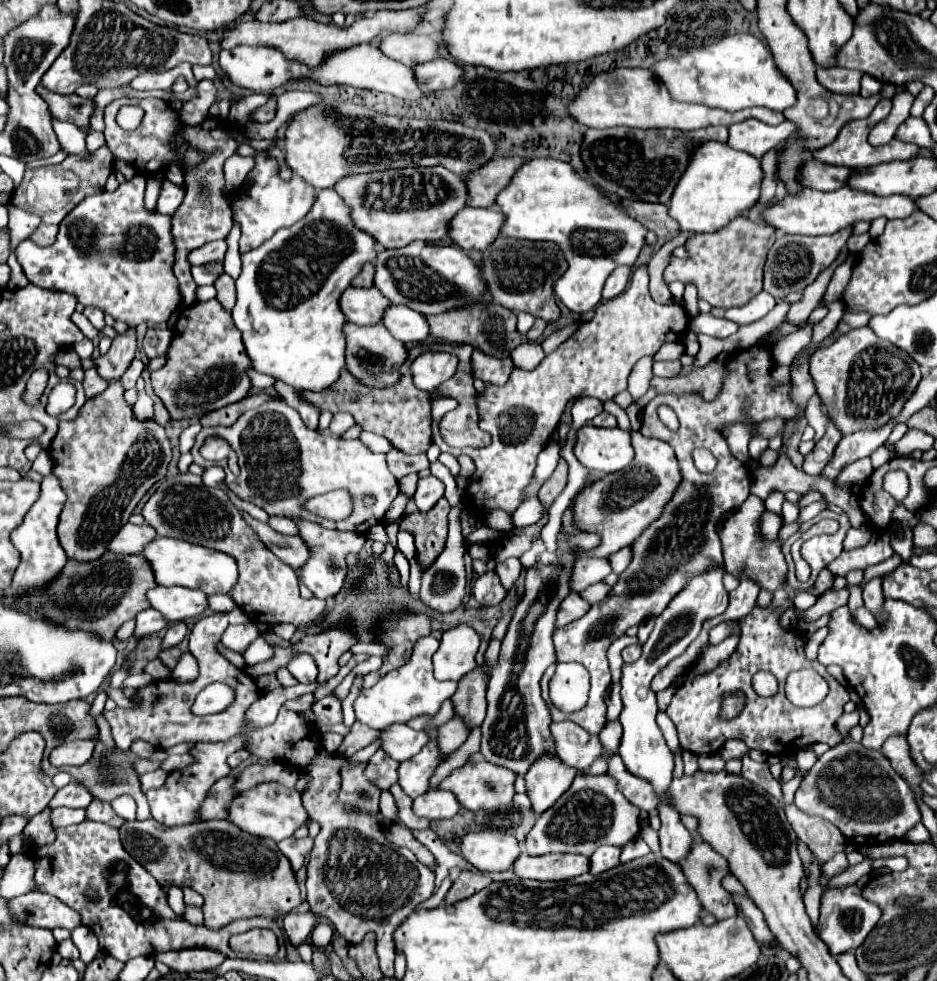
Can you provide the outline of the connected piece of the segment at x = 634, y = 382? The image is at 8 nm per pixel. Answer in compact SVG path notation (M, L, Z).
M643 357L631 371L629 375L629 387L627 391L633 395L633 399L639 399L647 393L649 389L649 381L653 377L651 373L651 365L653 365L653 357Z

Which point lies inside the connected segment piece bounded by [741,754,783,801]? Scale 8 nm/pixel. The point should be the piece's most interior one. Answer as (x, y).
(756, 772)

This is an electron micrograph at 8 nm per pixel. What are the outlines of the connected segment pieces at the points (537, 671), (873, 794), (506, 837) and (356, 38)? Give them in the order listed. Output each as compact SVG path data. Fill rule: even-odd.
M557 553L557 557L561 561L567 561L567 567L561 569L557 565L535 565L525 569L525 597L519 601L509 631L503 639L501 645L501 653L499 653L499 663L497 667L493 667L491 671L491 679L489 679L489 687L487 687L487 717L481 725L481 749L479 753L483 755L483 759L507 767L519 775L525 775L529 765L543 753L543 751L555 751L553 749L553 739L549 733L549 725L551 725L551 717L549 717L549 707L545 705L545 701L541 699L541 687L539 687L539 679L543 675L543 671L555 663L555 647L551 641L551 635L555 631L555 615L559 609L559 603L565 595L569 595L569 577L571 577L571 565L575 561L573 553ZM511 713L517 713L517 729L515 729L515 719L511 719Z
M847 739L817 757L817 763L805 773L805 779L797 789L793 803L807 815L817 815L831 821L835 827L841 829L841 833L849 841L855 841L855 845L875 845L891 839L905 839L907 831L915 827L917 821L921 821L921 813L915 803L913 791L903 781L903 777L891 767L889 759L881 751L865 749L853 739Z
M503 829L469 833L461 841L461 855L479 871L507 871L521 855L519 841Z
M425 7L405 9L405 11L377 11L373 17L361 17L351 27L343 27L343 29L337 25L323 25L311 19L287 19L281 23L261 23L261 21L239 23L225 31L223 49L233 49L237 45L271 47L281 51L289 61L299 61L313 69L313 67L319 67L331 53L337 53L361 43L371 43L383 33L411 33L421 23L423 13L425 13Z

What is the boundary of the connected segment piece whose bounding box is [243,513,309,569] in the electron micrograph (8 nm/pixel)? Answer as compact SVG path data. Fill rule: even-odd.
M243 513L243 519L259 535L259 539L267 545L267 549L273 551L289 567L297 569L297 565L301 565L301 561L305 561L305 557L309 557L309 551L305 549L305 543L299 537L281 535L281 533L273 531L267 523L261 523L247 513Z

